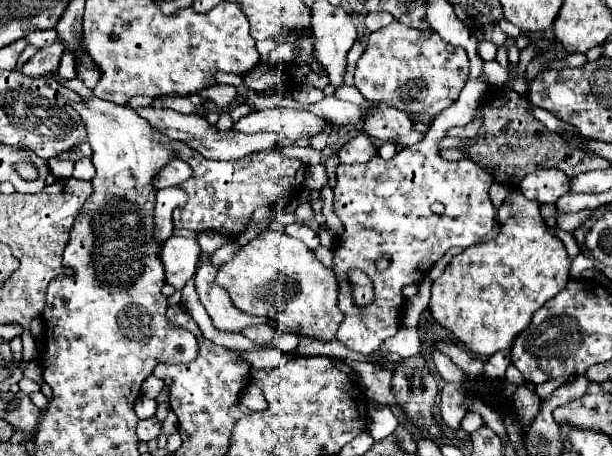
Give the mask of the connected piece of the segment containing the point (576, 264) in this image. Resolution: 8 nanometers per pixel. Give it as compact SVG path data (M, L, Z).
M578 254L572 259L569 275L571 279L579 279L583 271L594 269L594 263L591 258Z

